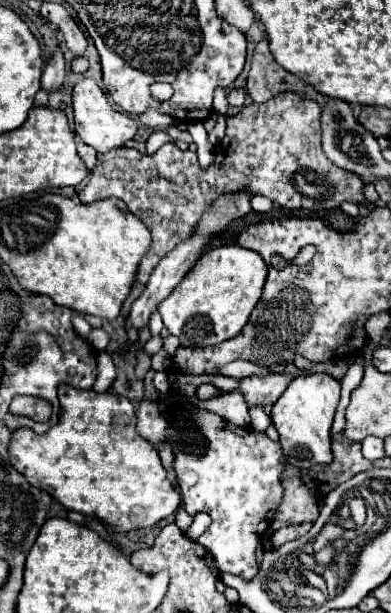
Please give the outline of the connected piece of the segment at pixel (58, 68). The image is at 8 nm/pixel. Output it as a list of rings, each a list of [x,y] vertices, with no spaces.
[[[58,47],[52,53],[52,59],[46,63],[46,67],[42,71],[42,89],[46,89],[48,93],[60,89],[62,87],[62,81],[64,81],[64,75],[66,75],[64,55],[62,55],[62,49]]]

